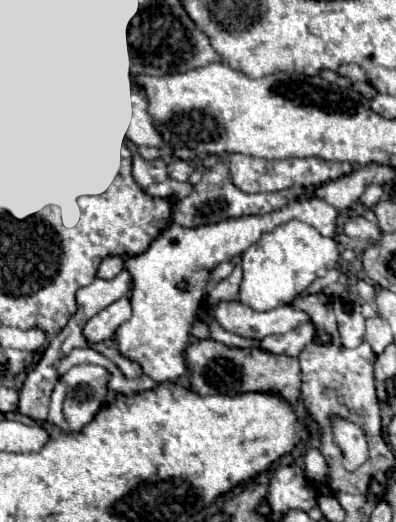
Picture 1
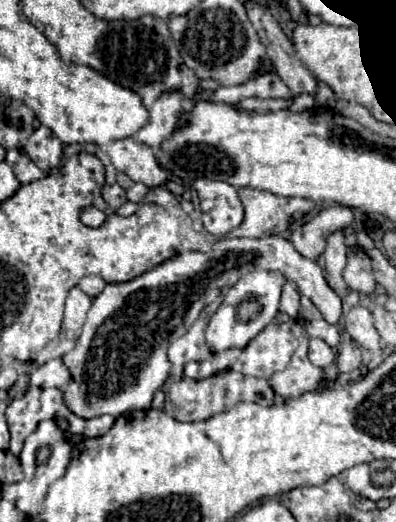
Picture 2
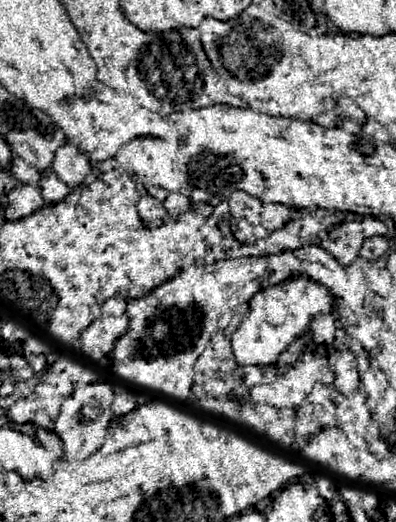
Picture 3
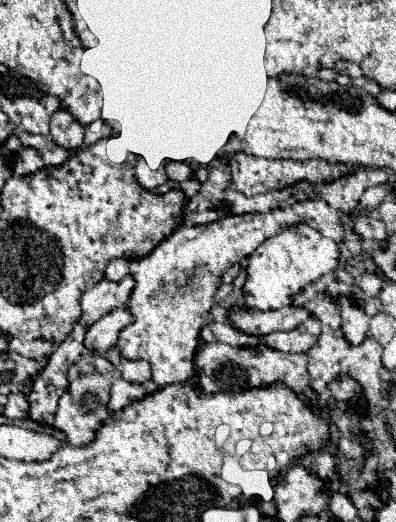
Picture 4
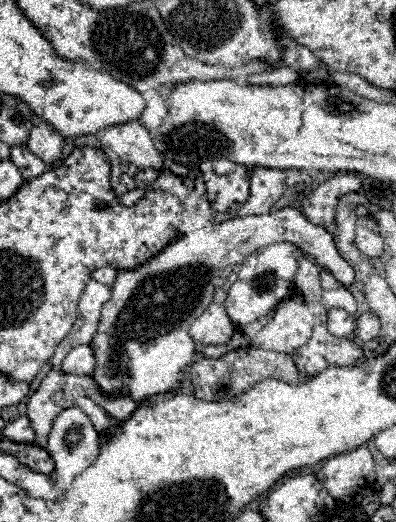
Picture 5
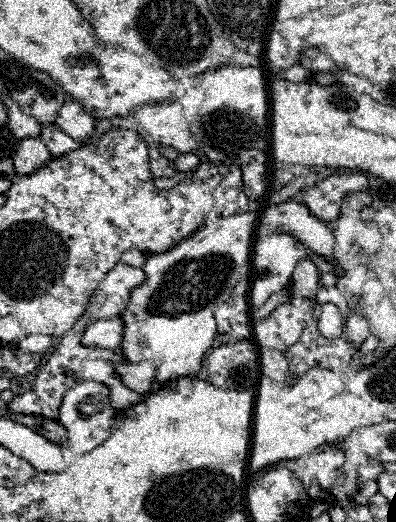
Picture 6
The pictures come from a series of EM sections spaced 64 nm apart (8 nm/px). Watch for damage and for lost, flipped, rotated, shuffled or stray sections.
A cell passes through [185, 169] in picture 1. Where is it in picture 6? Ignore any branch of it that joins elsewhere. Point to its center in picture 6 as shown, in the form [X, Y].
[186, 163]

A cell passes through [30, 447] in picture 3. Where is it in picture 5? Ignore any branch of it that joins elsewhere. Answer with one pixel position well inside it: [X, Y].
[74, 443]

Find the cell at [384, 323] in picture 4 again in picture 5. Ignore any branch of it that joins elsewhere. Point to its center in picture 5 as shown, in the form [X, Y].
[368, 327]

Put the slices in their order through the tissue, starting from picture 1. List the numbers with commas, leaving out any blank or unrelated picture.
1, 4, 3, 6, 5, 2

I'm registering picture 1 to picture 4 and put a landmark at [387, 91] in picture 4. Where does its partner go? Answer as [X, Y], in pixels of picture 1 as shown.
[387, 93]

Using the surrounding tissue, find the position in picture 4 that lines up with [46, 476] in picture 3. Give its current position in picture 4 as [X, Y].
[50, 467]

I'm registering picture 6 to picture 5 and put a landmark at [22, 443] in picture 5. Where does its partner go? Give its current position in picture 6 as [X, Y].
[33, 418]

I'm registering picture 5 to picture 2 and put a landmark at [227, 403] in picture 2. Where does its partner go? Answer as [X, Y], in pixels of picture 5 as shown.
[251, 380]

